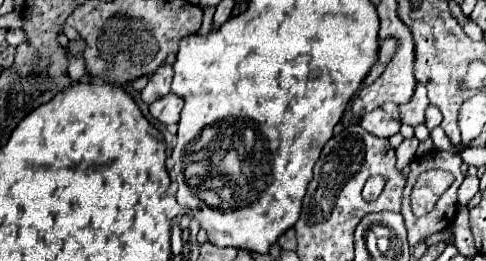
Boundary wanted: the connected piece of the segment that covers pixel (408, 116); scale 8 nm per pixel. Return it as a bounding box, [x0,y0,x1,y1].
[399,84,429,126]

